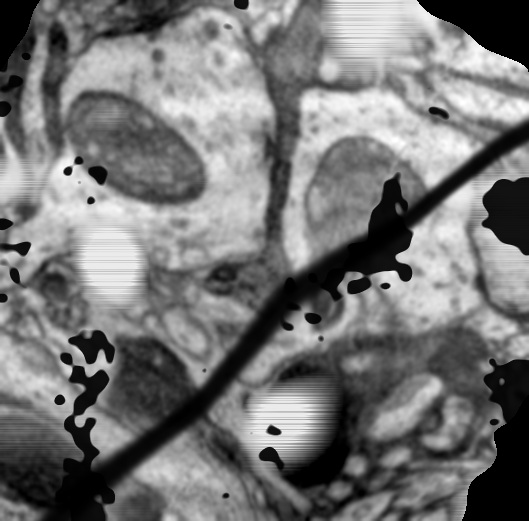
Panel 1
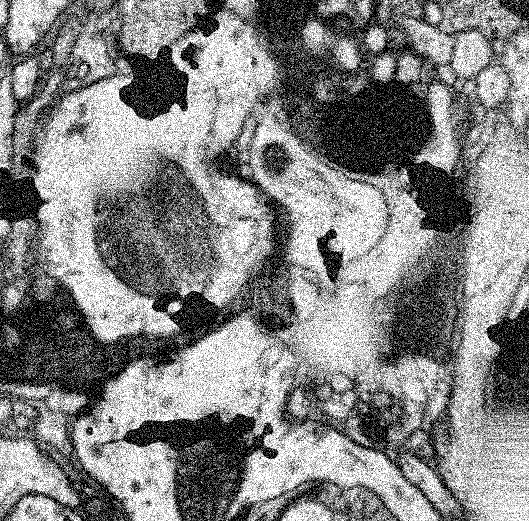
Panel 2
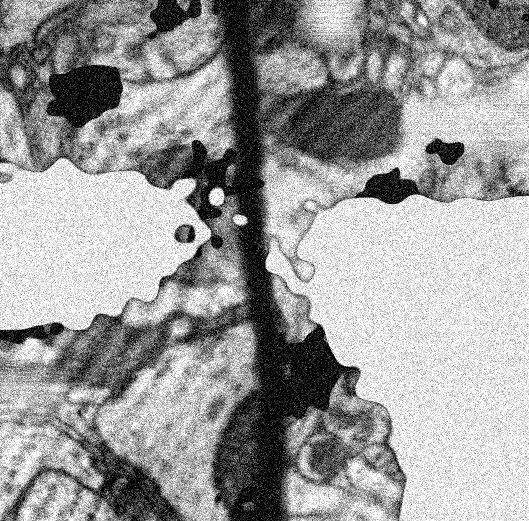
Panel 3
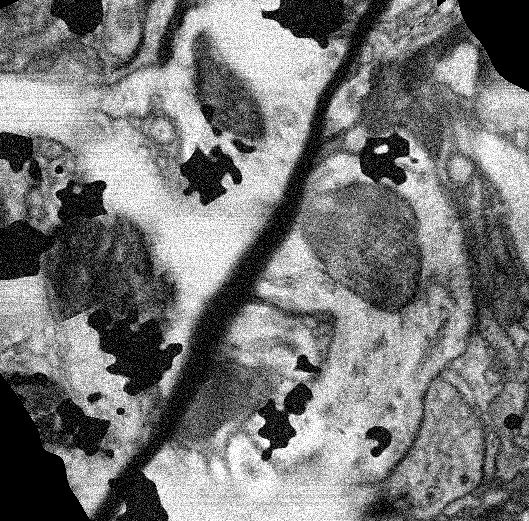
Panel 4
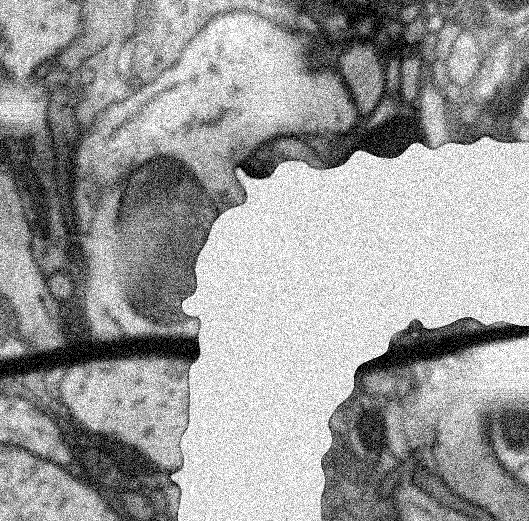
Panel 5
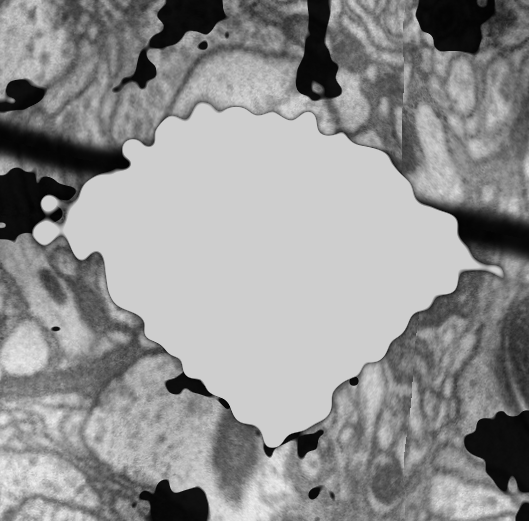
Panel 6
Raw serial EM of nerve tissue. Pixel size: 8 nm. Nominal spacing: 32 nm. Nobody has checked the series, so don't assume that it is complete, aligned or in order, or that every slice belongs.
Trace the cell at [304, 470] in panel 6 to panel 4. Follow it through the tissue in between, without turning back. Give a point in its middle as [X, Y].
[161, 131]

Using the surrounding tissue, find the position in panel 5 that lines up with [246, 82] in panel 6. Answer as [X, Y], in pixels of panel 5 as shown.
[265, 44]

